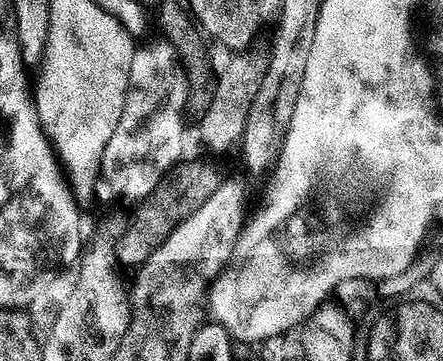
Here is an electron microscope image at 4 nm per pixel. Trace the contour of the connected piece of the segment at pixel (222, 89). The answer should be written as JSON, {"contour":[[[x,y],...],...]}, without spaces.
{"contour":[[[218,47],[212,53],[213,72],[216,80],[213,82],[214,94],[211,105],[200,114],[202,121],[198,125],[198,137],[214,153],[226,153],[237,146],[245,133],[248,121],[249,107],[253,97],[261,85],[262,74],[267,68],[267,58],[253,57],[250,51],[227,51]]]}

